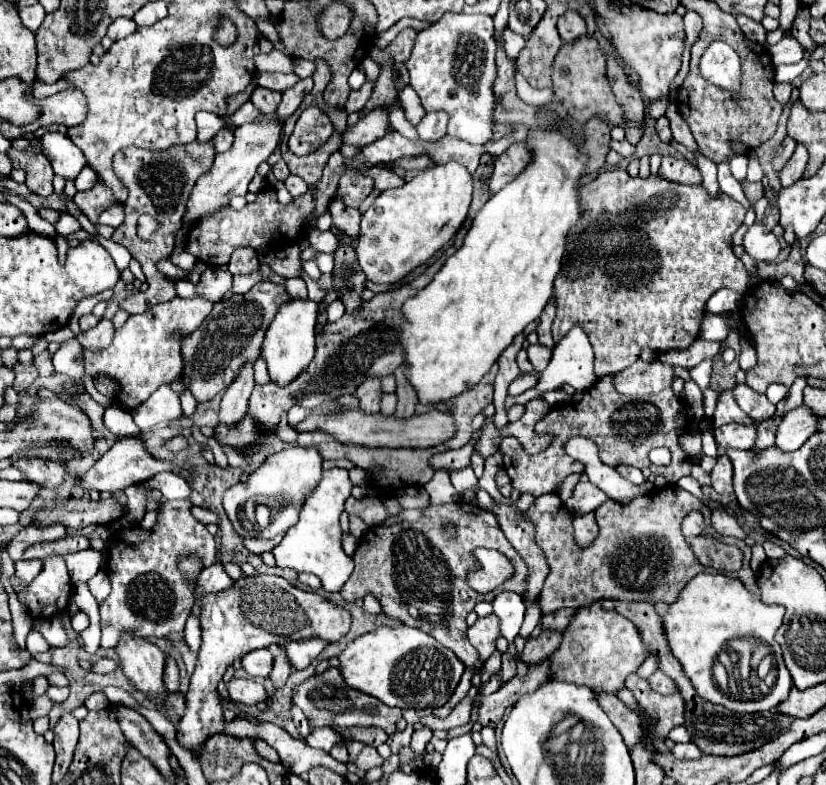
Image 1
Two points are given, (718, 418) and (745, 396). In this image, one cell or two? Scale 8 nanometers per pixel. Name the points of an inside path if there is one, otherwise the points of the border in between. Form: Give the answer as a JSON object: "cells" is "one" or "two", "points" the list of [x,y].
{"cells":"two","points":[[732,390],[732,396],[734,396],[737,405],[739,405],[739,407],[741,407],[741,409],[748,415],[748,418],[752,419],[752,422]]}

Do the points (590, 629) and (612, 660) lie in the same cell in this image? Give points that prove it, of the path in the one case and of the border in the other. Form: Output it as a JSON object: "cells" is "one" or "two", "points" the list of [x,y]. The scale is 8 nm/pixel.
{"cells":"one","points":[[603,647]]}

